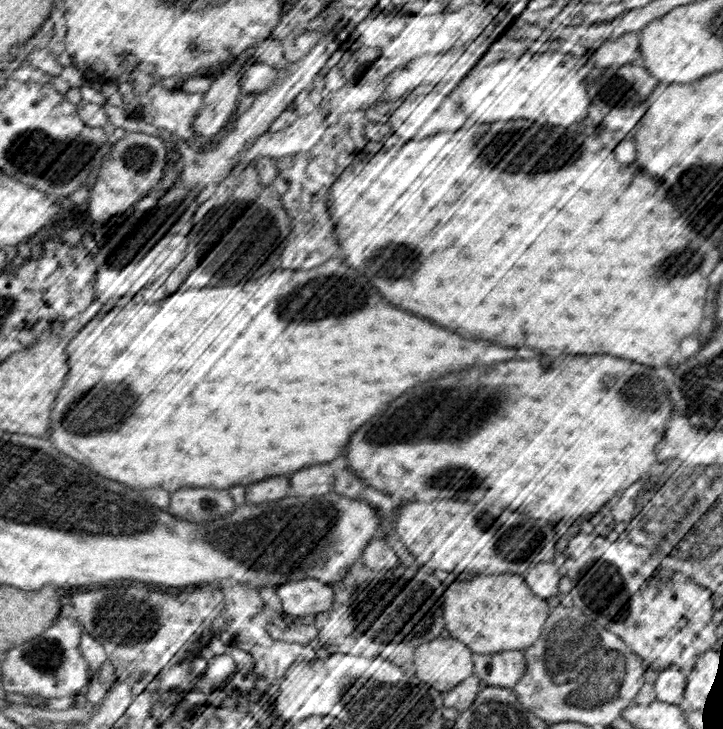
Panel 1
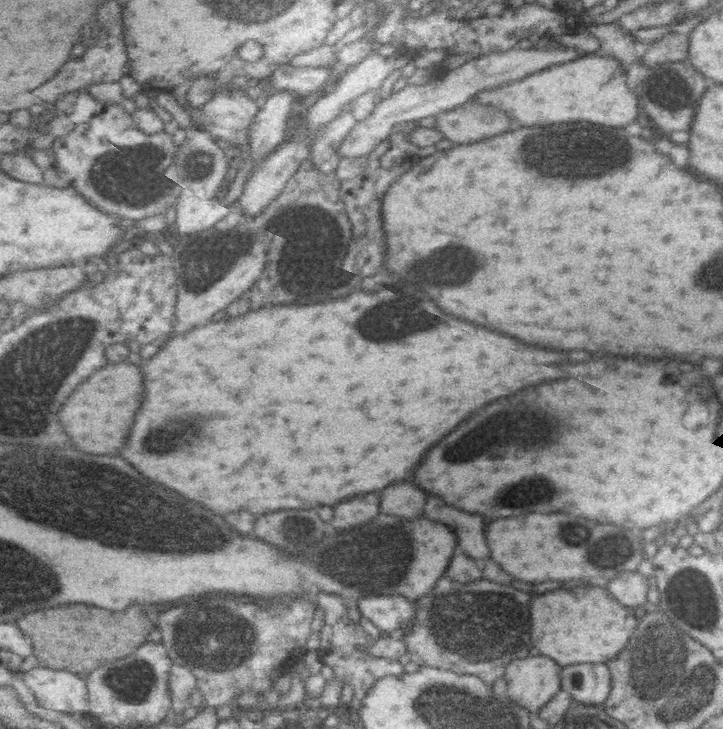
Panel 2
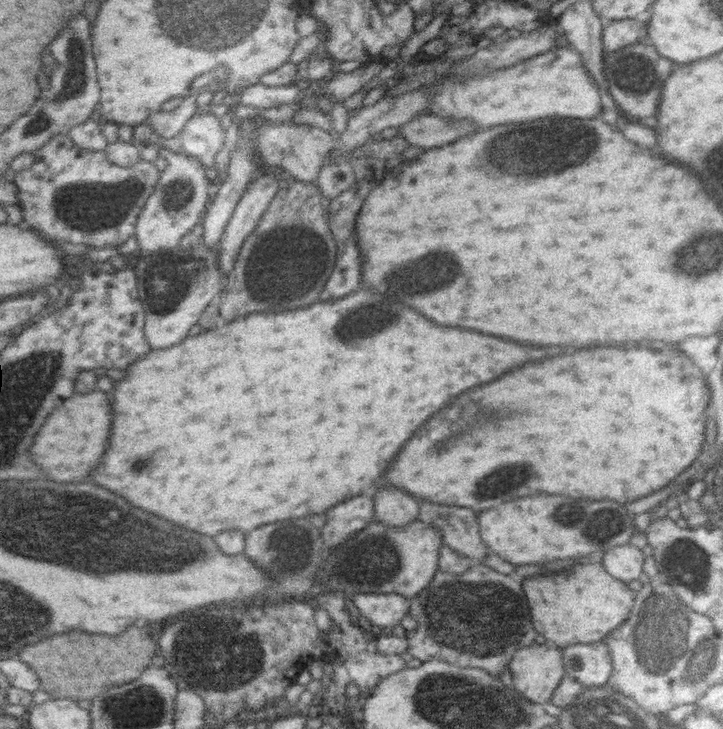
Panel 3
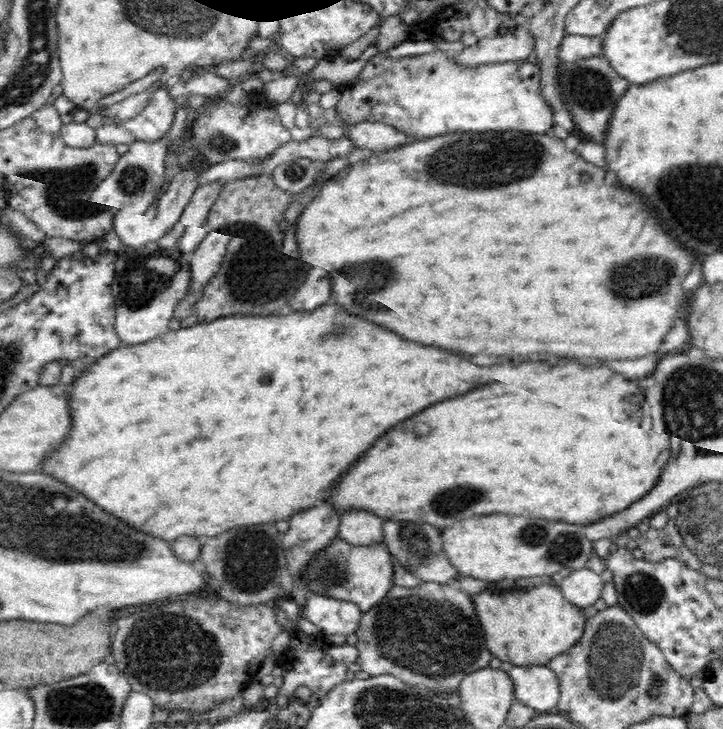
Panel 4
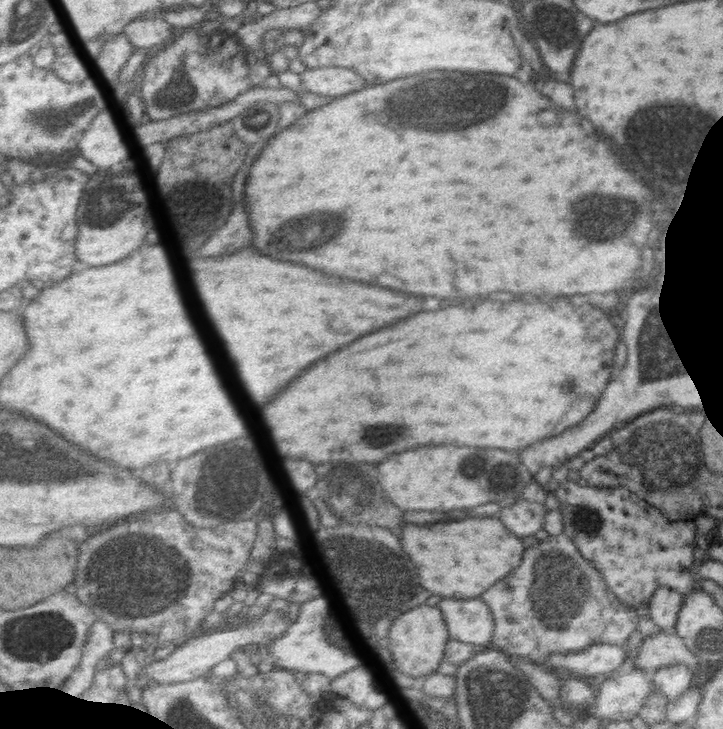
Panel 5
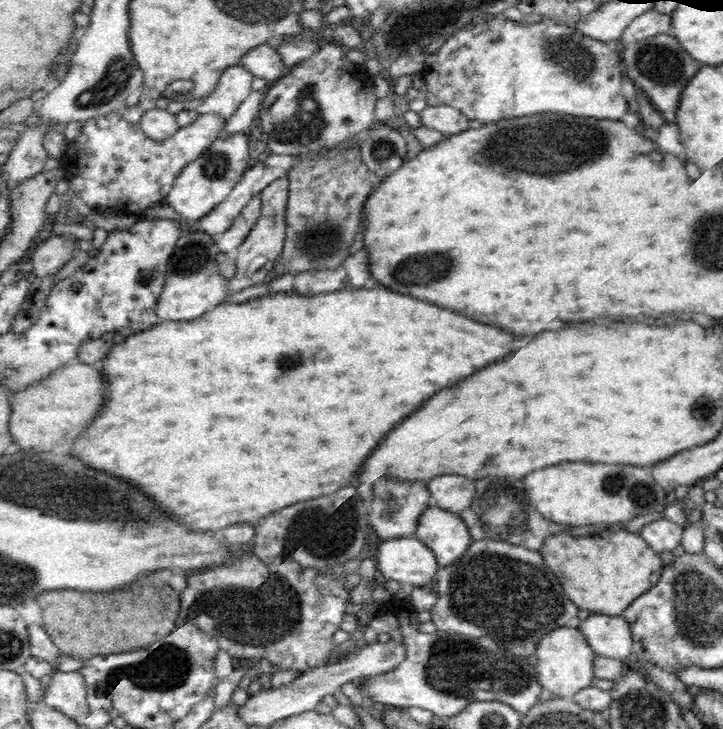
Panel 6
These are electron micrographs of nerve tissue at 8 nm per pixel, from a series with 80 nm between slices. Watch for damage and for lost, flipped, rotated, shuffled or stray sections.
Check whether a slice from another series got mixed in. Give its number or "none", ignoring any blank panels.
none

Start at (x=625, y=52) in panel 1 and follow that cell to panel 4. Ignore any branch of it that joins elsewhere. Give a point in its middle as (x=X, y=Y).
(x=572, y=48)

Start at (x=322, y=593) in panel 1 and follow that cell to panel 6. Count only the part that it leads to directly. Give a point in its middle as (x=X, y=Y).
(x=407, y=561)

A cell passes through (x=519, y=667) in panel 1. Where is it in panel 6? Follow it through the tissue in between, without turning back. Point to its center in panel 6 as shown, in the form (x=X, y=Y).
(x=611, y=637)

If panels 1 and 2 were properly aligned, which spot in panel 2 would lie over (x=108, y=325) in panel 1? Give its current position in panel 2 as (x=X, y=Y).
(x=194, y=345)

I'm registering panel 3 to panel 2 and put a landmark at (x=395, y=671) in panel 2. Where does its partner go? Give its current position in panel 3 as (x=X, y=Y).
(x=402, y=670)

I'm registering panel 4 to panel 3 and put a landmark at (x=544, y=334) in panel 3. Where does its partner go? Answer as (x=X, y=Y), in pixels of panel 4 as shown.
(x=490, y=344)

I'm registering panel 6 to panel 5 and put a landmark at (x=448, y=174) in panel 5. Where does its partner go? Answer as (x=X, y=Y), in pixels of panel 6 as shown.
(x=561, y=216)

